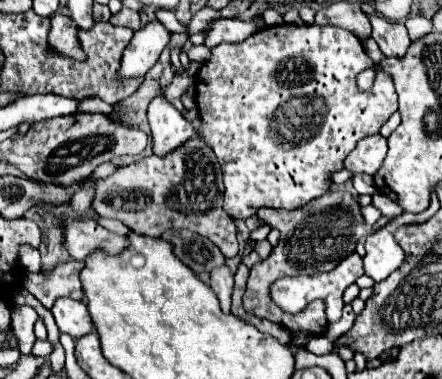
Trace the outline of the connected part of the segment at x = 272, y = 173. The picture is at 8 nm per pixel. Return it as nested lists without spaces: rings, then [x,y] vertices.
[[[282,23],[282,25],[274,25],[274,27],[264,27],[262,31],[256,31],[254,35],[250,35],[248,39],[244,39],[240,43],[220,43],[218,47],[212,49],[210,59],[200,67],[200,71],[196,75],[194,101],[198,105],[198,113],[202,119],[202,125],[200,125],[200,129],[196,129],[196,133],[208,147],[212,147],[212,151],[214,151],[214,155],[222,167],[224,185],[226,185],[224,211],[230,217],[248,219],[248,217],[254,217],[258,213],[258,209],[262,209],[262,207],[288,209],[288,211],[300,209],[330,189],[332,173],[344,169],[344,159],[356,147],[358,139],[378,133],[380,127],[388,121],[388,117],[396,111],[396,91],[394,91],[394,83],[392,83],[390,75],[378,73],[370,91],[358,89],[358,85],[356,85],[358,73],[364,69],[370,69],[370,67],[374,67],[374,63],[366,55],[362,41],[356,35],[352,35],[350,31],[346,31],[342,27],[332,27],[332,25],[288,25],[288,23],[284,25]]]

